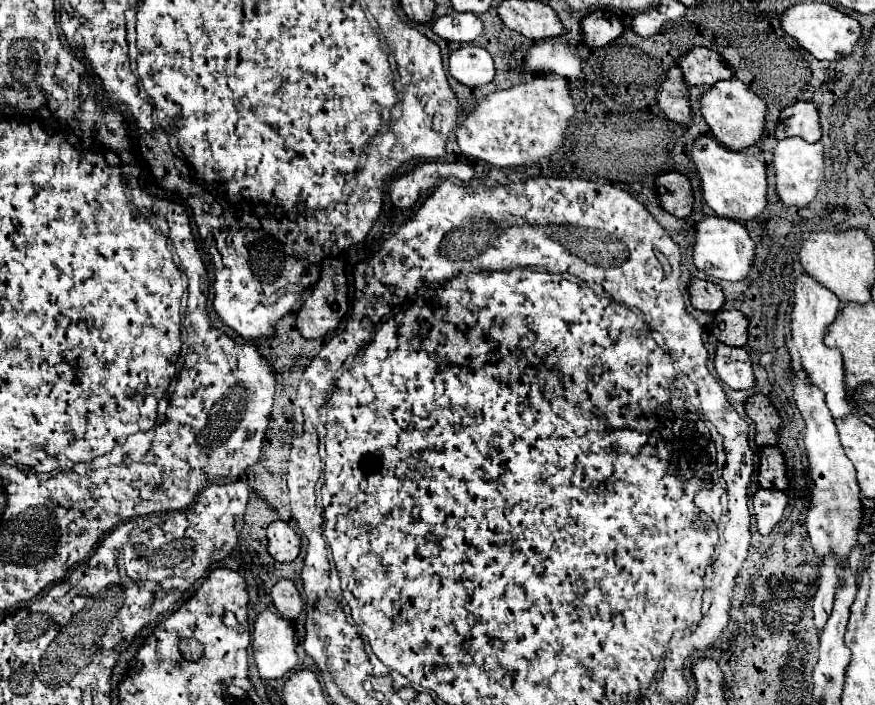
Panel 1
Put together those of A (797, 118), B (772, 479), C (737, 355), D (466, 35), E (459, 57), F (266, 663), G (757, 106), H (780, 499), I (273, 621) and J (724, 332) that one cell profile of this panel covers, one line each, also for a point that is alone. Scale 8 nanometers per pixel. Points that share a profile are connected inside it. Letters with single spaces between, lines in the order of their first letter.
A
B
C
D
E
F I
G
H
J

